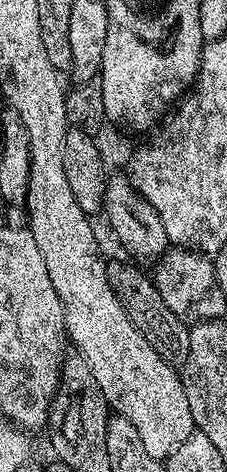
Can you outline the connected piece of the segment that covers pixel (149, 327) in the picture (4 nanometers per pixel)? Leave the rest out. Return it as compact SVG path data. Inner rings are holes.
M129 259L124 260L110 260L105 266L107 283L111 283L111 291L115 291L123 311L127 311L131 323L135 323L135 327L143 335L143 339L147 339L150 347L167 364L180 367L187 359L190 326L181 321L179 315L175 315L175 311L171 311L171 307L167 307L167 303L163 303L163 295L159 295L152 276L148 272L144 273L141 270L144 268L140 264Z

